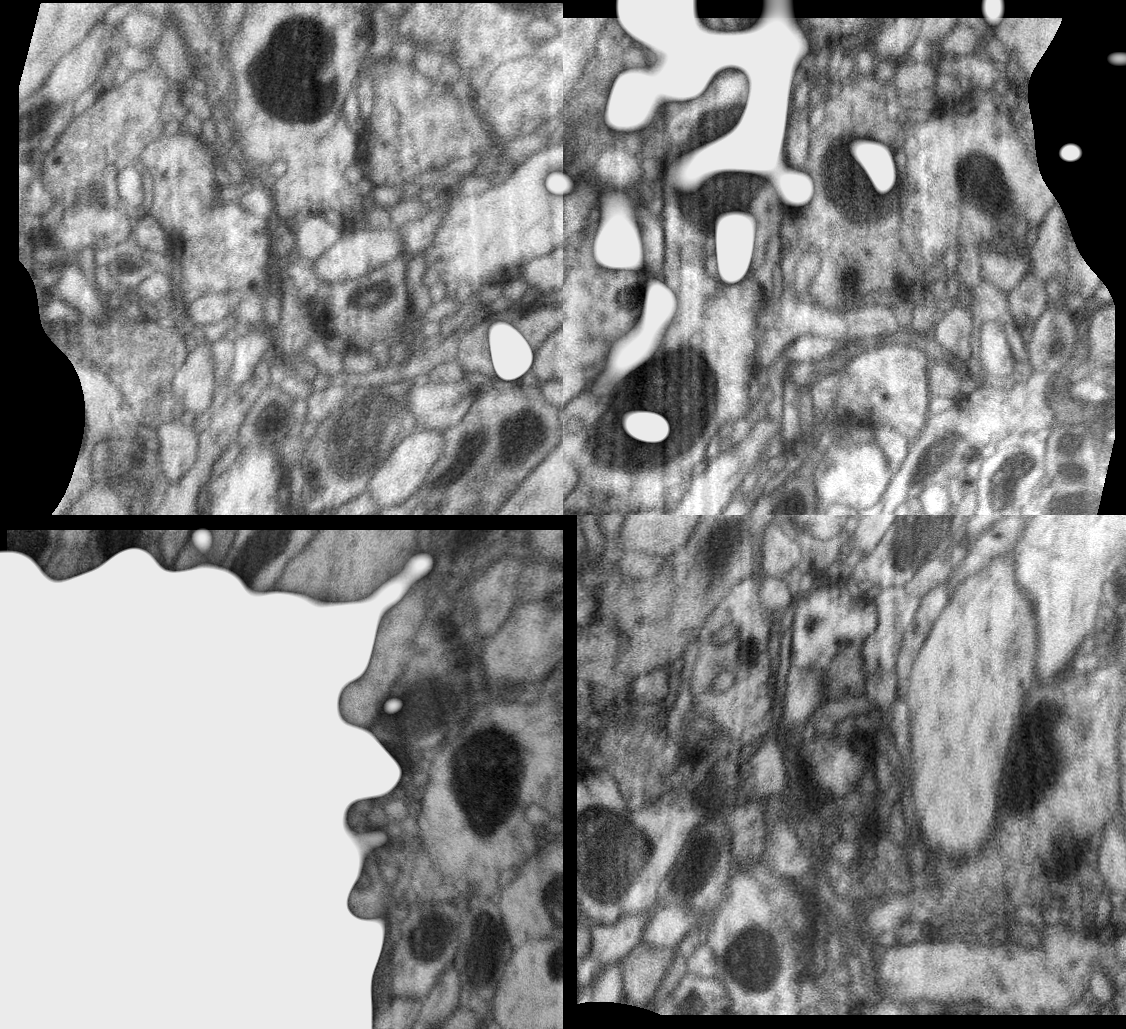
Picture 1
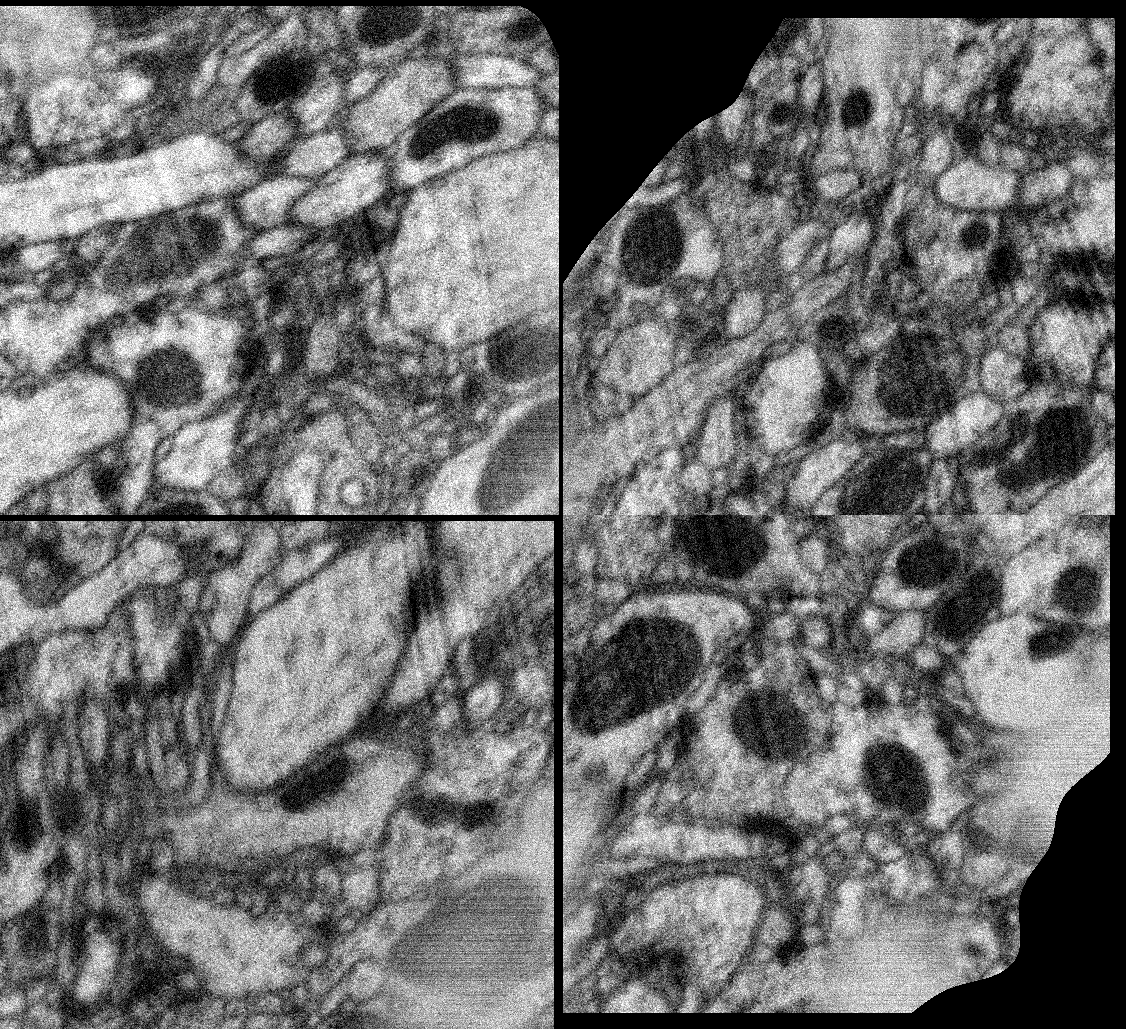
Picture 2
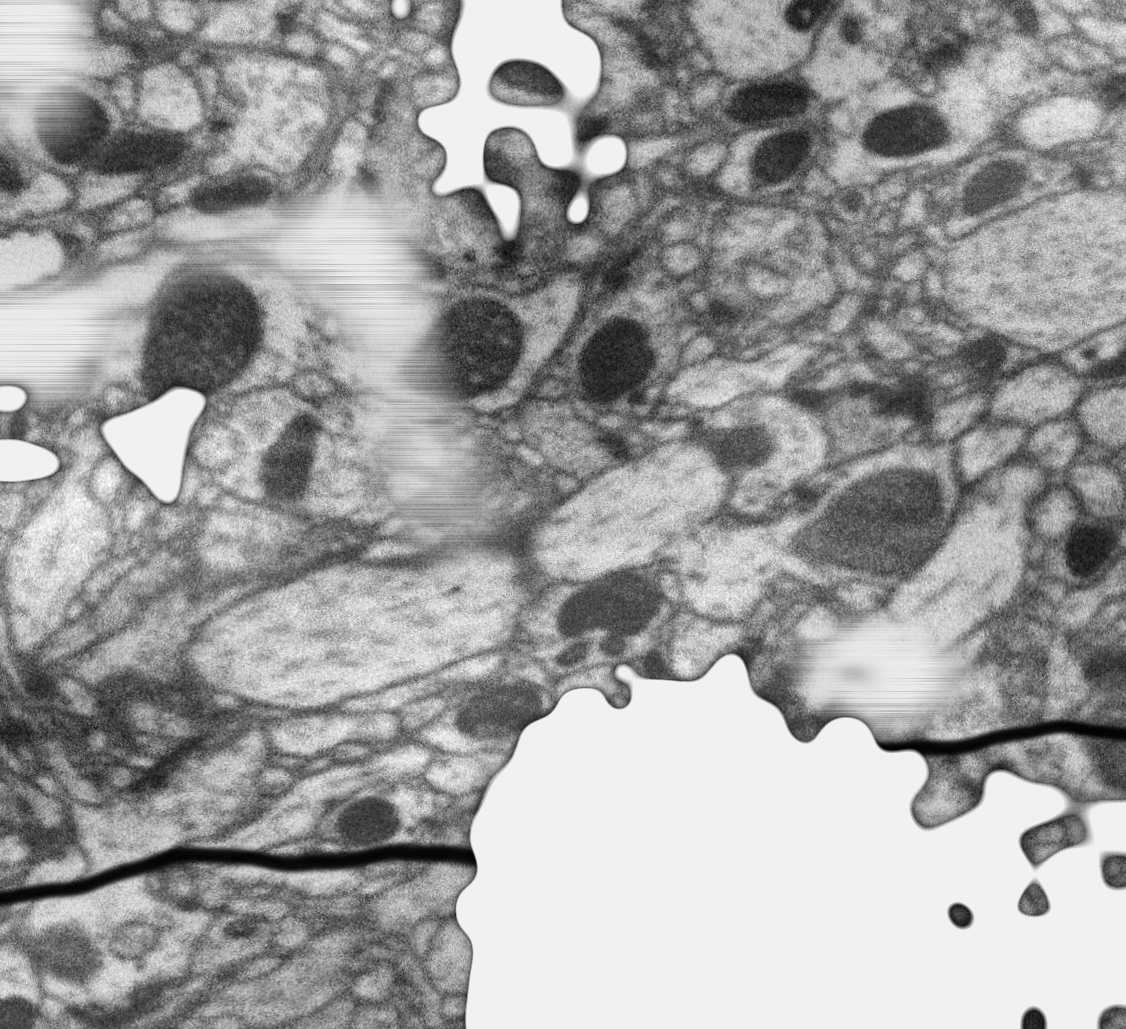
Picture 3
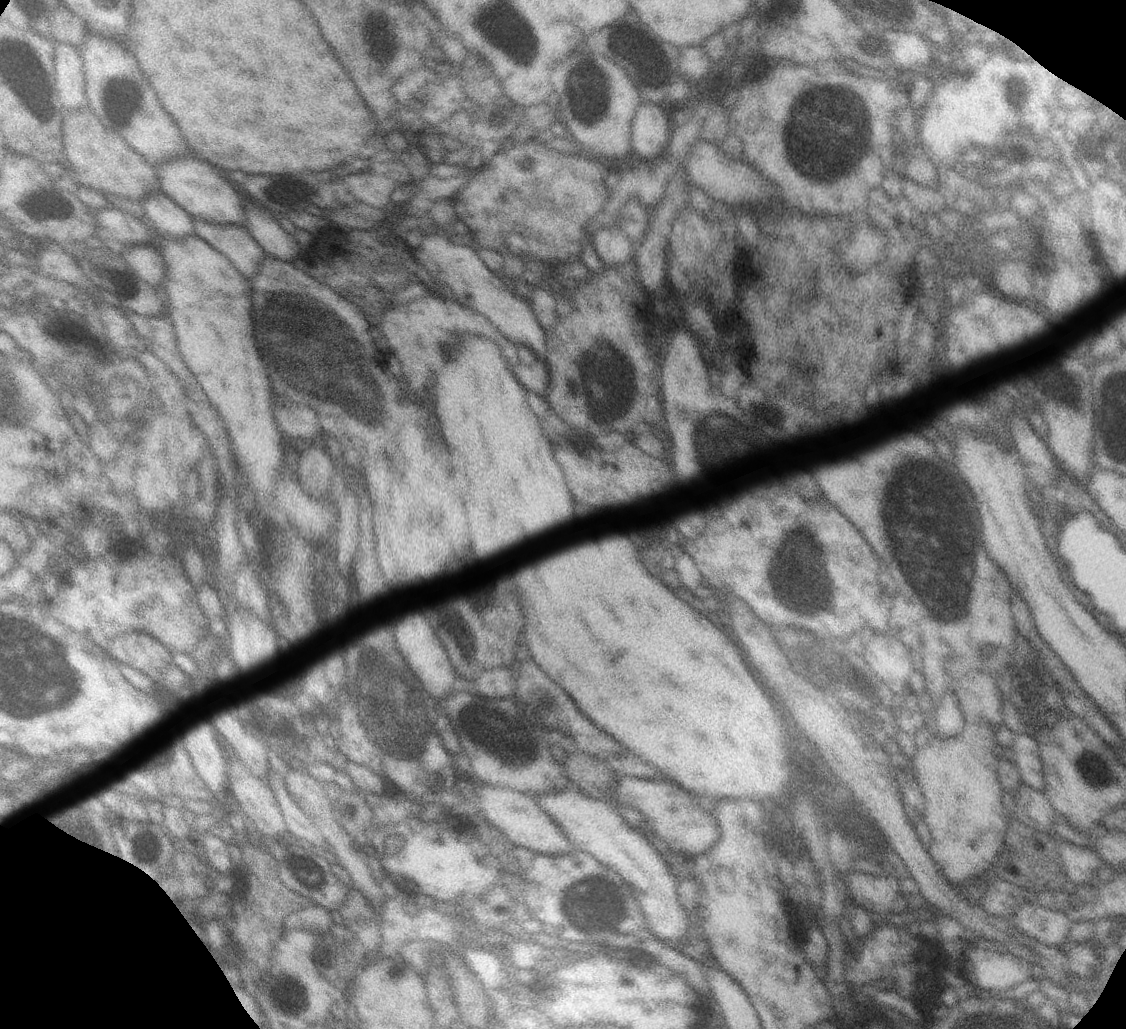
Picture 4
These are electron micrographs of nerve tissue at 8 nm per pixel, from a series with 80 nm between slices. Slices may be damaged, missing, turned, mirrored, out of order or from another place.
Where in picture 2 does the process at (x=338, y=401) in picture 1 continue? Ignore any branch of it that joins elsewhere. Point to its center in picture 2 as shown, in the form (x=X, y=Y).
(x=880, y=329)

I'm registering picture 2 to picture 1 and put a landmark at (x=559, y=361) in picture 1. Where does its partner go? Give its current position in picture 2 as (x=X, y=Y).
(x=8, y=337)

